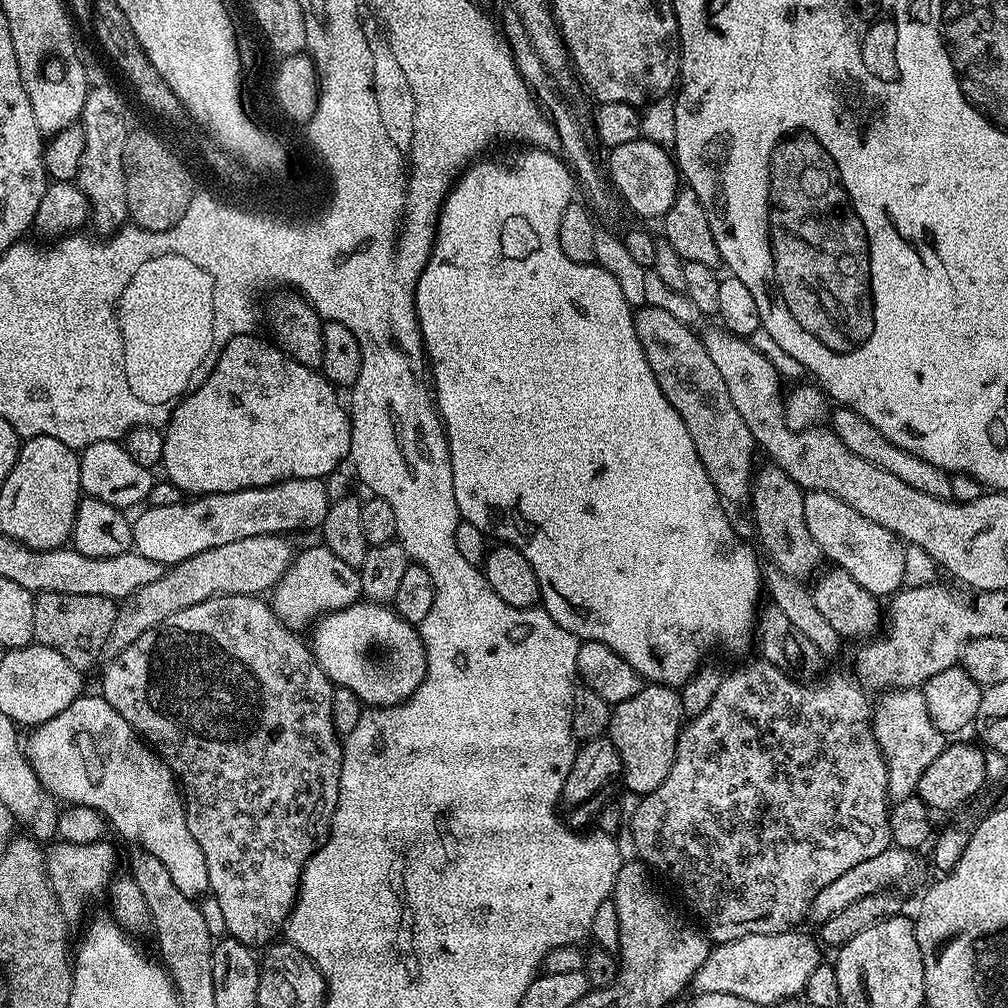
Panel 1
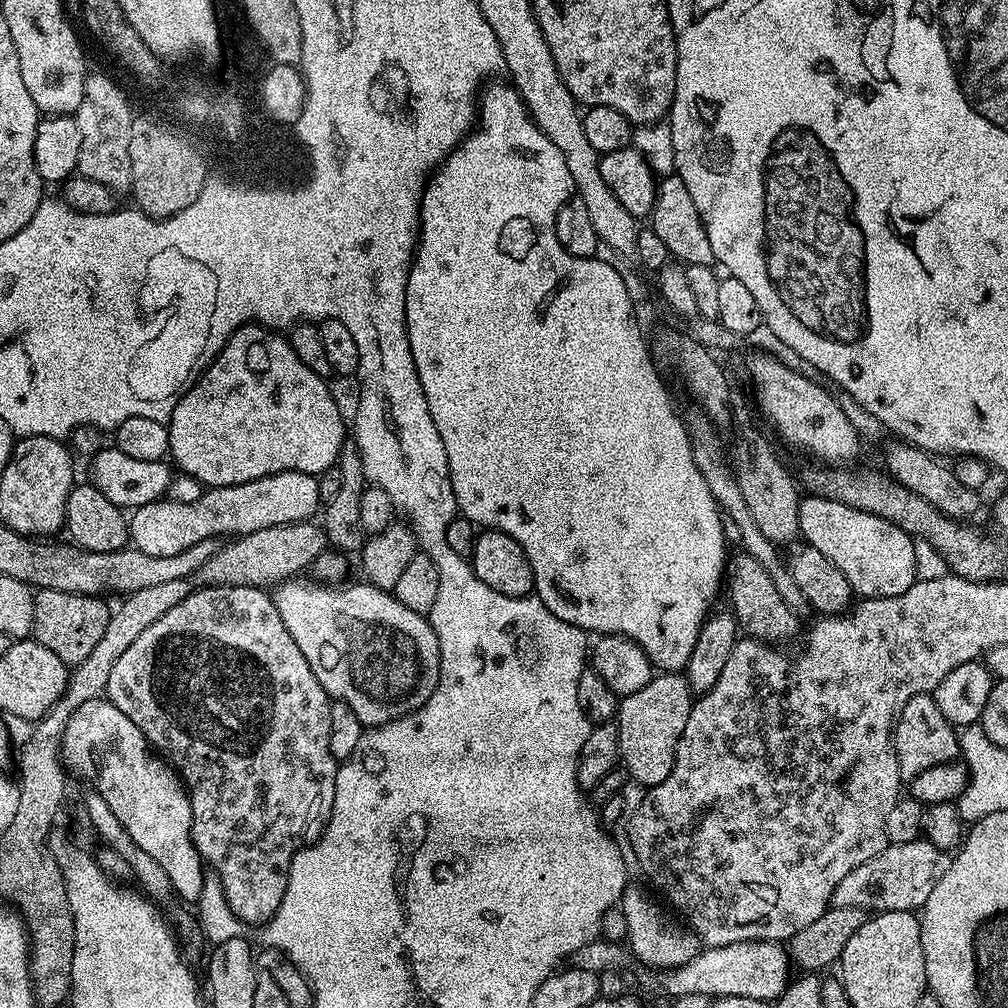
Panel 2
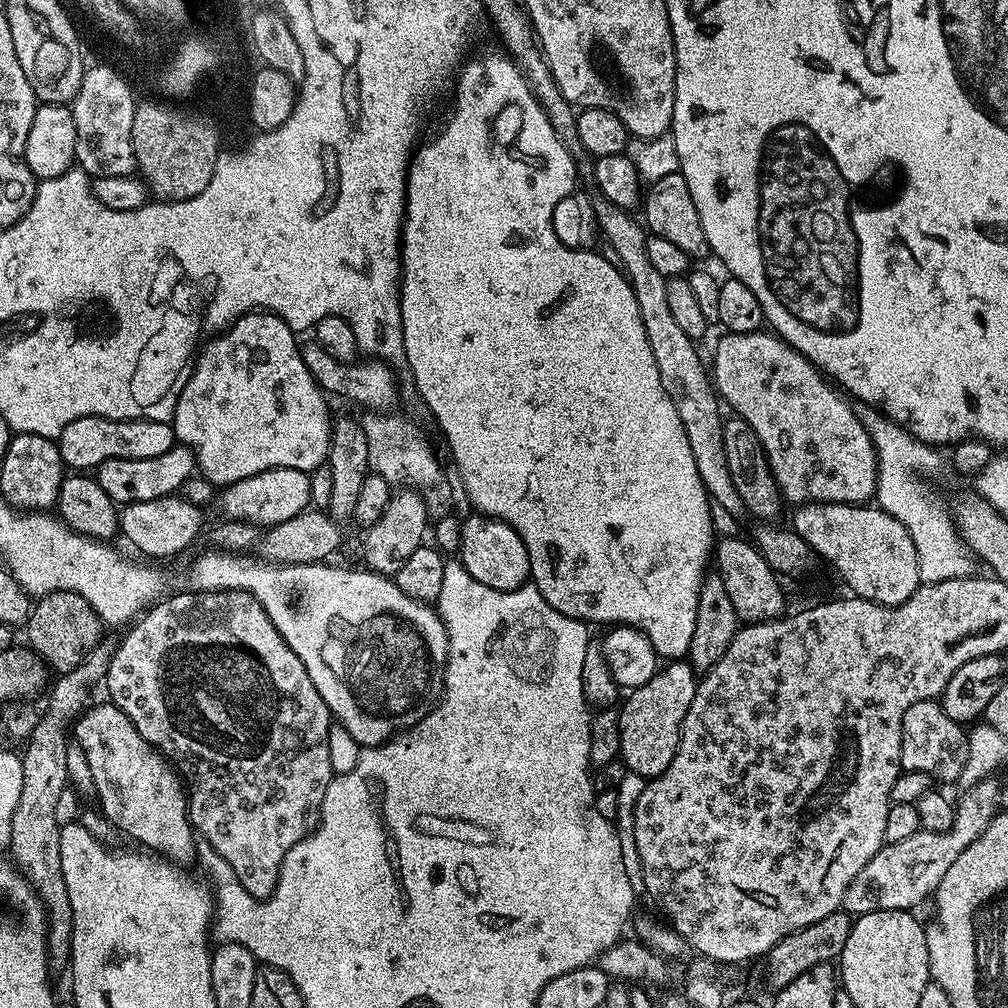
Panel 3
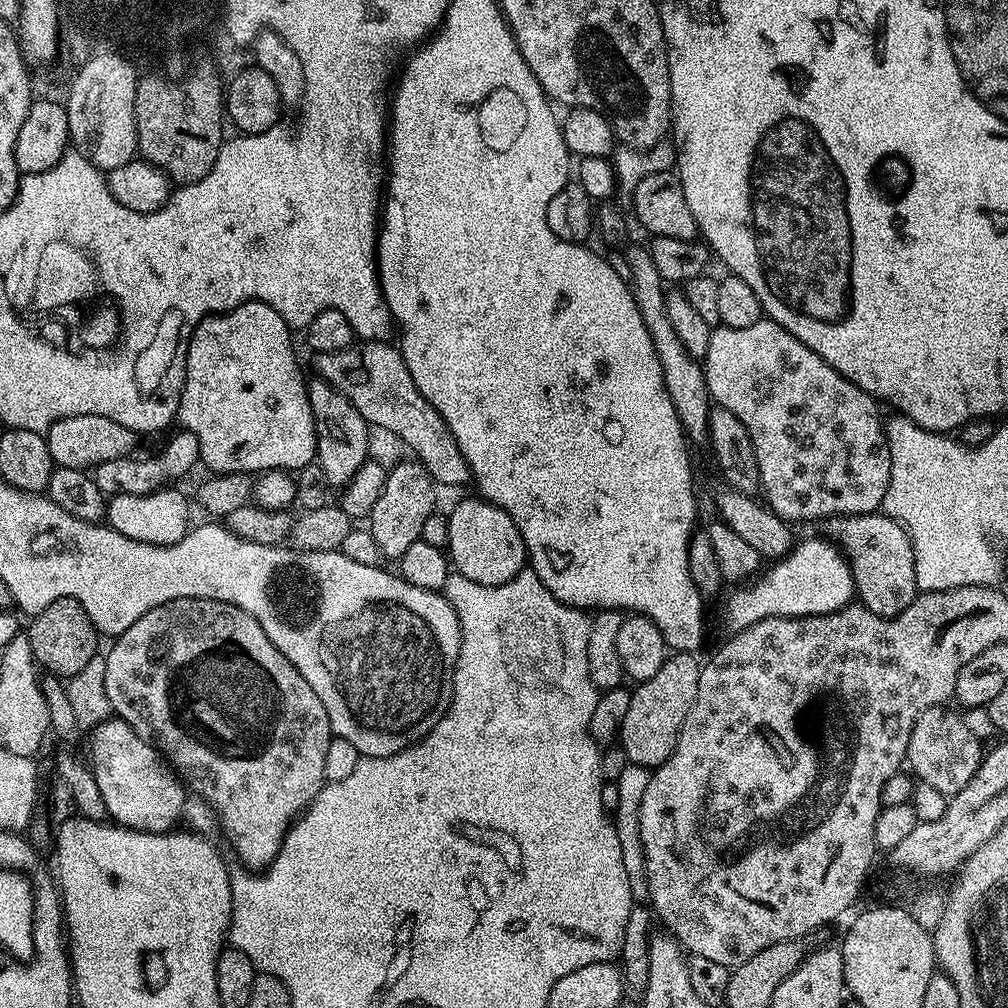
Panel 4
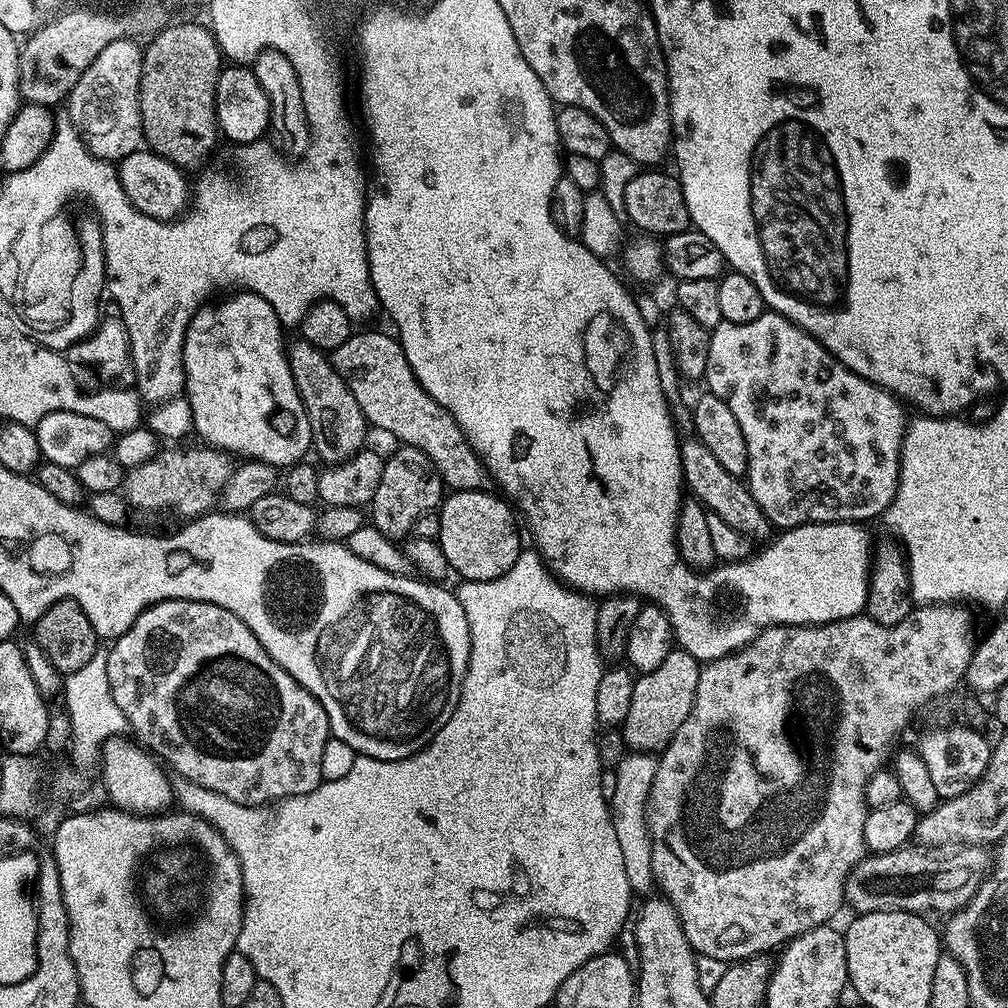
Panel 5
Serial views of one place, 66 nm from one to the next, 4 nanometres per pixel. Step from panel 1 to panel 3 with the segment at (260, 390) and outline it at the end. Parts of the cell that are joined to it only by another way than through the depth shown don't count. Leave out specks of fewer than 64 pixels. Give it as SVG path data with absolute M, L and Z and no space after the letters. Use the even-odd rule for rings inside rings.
M257 310L239 316L229 328L223 329L217 336L220 337L213 344L208 344L205 348L203 345L199 349L198 355L191 365L186 386L178 398L176 409L170 421L172 429L176 431L177 441L183 447L192 449L192 453L196 456L199 475L205 476L214 486L227 486L234 482L242 482L242 478L250 478L254 474L262 474L266 470L274 470L275 468L293 468L310 474L315 468L321 467L328 459L334 416L333 413L328 413L329 397L310 374L310 370L304 361L301 345L299 343L296 345L297 333L292 331L292 327L281 316L275 316L272 312Z

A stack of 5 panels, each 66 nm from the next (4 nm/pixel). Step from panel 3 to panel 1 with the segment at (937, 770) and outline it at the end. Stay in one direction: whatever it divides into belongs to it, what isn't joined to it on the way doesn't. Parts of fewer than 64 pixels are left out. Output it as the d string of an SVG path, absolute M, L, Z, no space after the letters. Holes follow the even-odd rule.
M894 688L881 696L884 697L875 701L872 710L872 729L886 762L888 799L895 802L914 795L926 766L942 754L946 736L938 730L938 726L934 726L920 688Z

